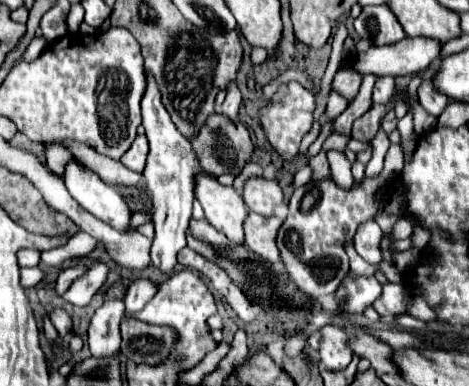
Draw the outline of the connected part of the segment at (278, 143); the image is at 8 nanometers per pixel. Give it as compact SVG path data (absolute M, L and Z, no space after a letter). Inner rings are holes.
M290 81L288 93L278 103L270 103L262 109L266 137L284 159L292 159L298 153L302 137L310 131L315 107L313 94L300 83Z

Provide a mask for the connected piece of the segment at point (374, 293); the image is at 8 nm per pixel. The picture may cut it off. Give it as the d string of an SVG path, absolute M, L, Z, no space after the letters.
M346 277L340 289L336 291L336 297L348 295L348 301L344 303L346 313L364 313L366 307L374 305L376 299L382 297L382 285L376 277Z

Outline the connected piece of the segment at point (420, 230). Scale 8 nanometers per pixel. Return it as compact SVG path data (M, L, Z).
M418 223L414 225L414 233L412 233L412 239L414 239L414 247L418 249L424 249L430 241L430 231L426 227L420 227Z

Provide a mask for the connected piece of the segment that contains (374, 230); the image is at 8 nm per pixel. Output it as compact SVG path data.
M368 221L362 225L354 237L354 249L358 255L368 263L380 263L384 259L382 255L382 231L378 229L376 221Z

